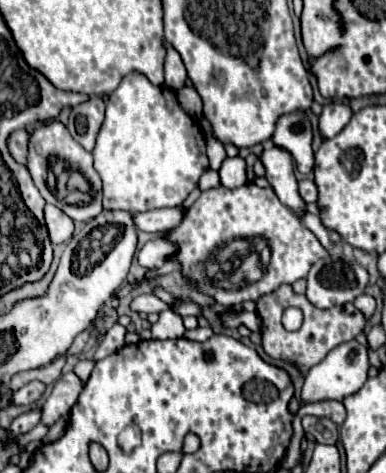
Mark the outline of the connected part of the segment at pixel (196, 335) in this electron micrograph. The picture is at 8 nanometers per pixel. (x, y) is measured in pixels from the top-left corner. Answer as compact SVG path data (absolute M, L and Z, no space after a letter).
M198 327L192 330L186 330L184 337L196 342L204 342L214 334L210 327Z

